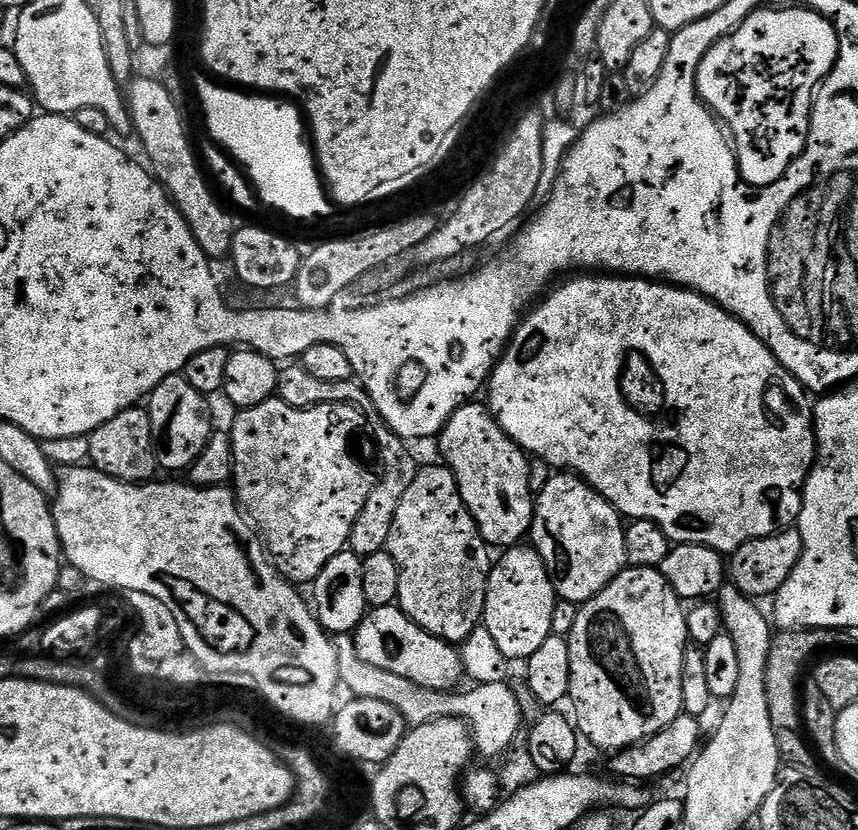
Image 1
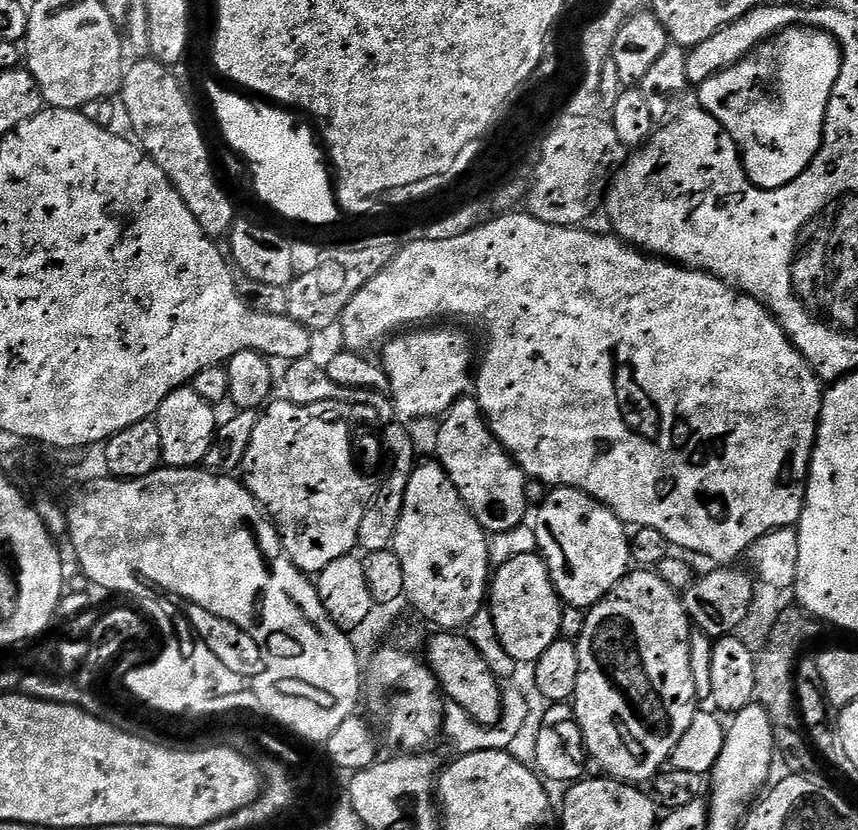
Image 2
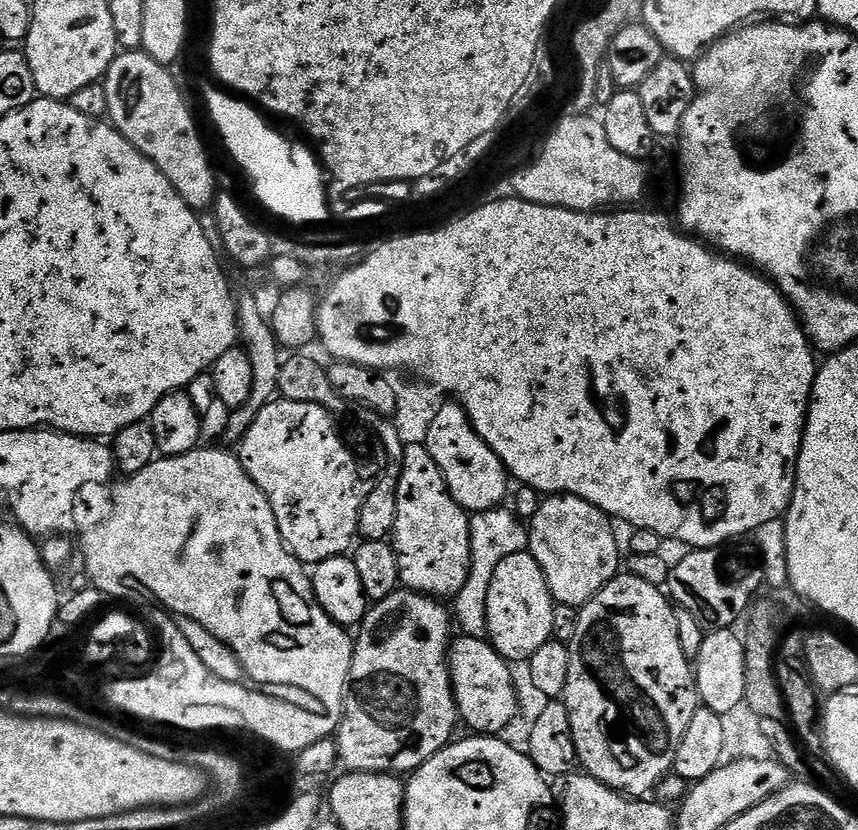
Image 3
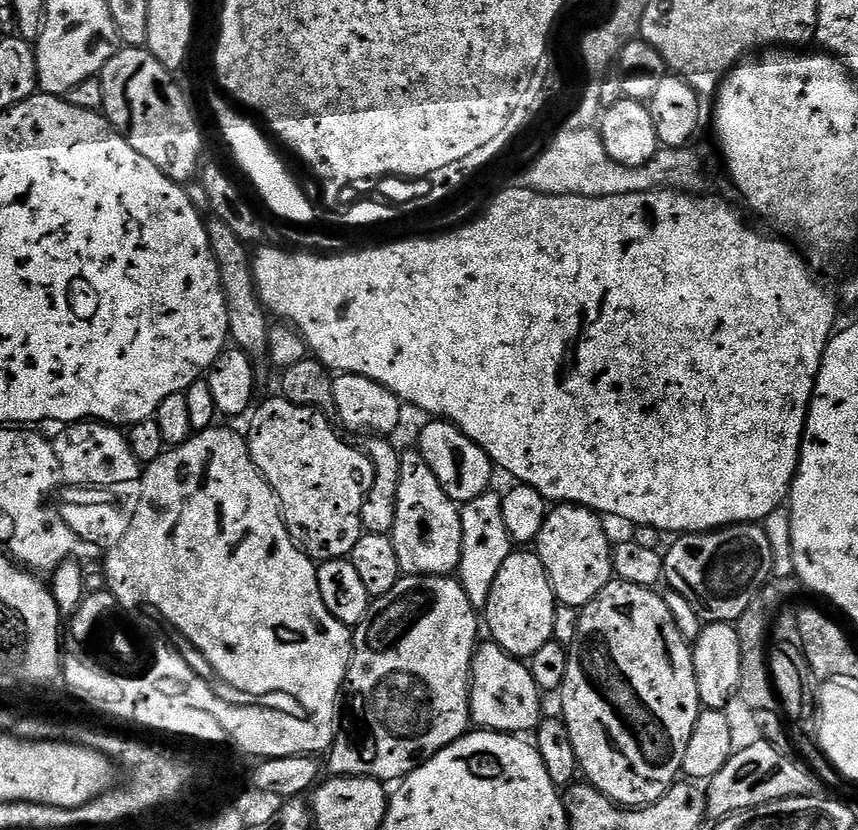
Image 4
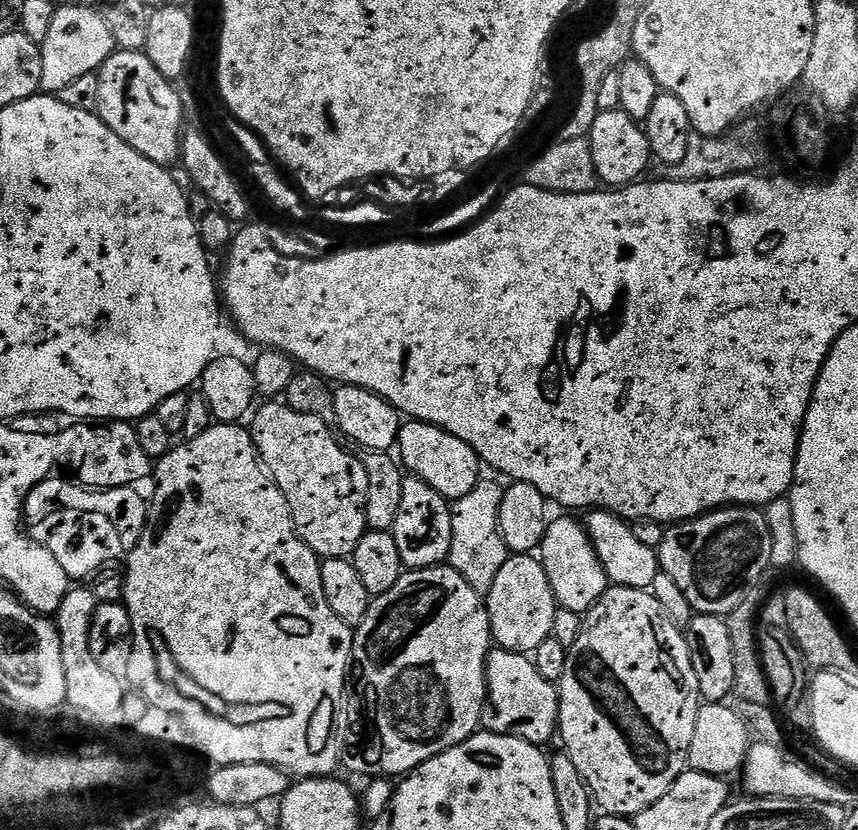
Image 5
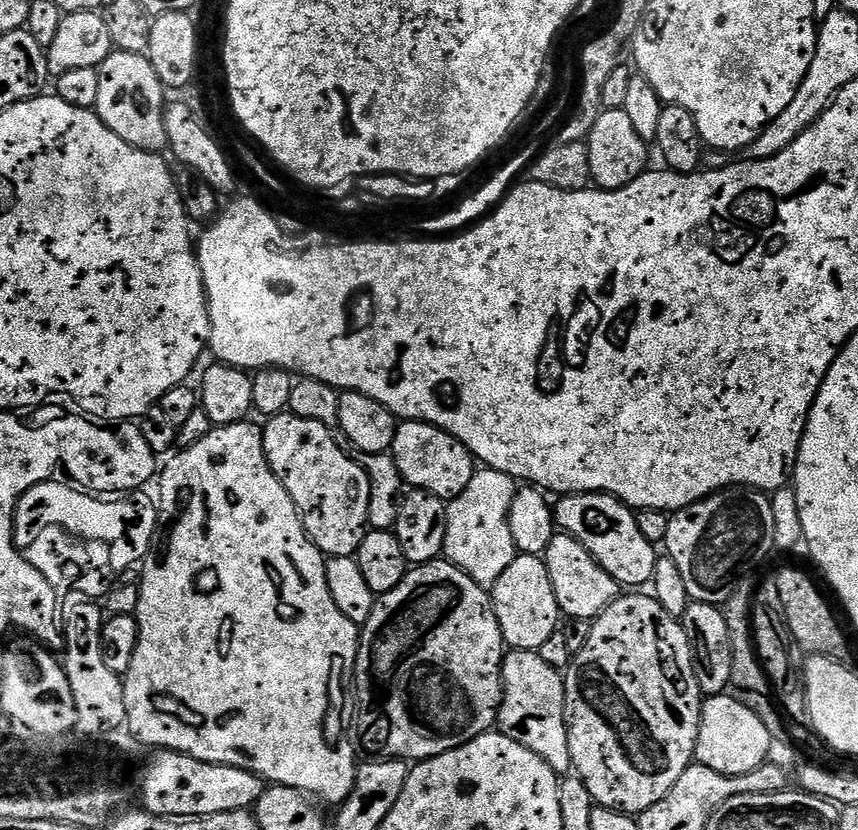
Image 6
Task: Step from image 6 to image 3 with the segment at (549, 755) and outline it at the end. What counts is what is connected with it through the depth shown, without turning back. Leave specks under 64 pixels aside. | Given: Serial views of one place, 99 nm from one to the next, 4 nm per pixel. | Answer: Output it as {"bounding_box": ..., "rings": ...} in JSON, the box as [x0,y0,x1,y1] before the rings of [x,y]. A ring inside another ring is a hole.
{"bounding_box":[448,635,519,734],"rings":[[[457,635],[448,650],[448,673],[452,679],[452,693],[456,710],[476,734],[500,734],[511,726],[519,713],[514,678],[509,661],[497,654],[487,639],[478,636]]]}

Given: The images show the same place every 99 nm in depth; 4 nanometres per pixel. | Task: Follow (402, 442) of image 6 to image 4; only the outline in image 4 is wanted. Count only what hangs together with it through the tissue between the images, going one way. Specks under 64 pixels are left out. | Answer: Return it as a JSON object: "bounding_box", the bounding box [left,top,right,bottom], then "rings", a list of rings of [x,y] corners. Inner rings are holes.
{"bounding_box":[418,418,494,506],"rings":[[[436,418],[428,423],[432,424],[426,425],[420,432],[418,451],[422,458],[426,458],[426,466],[434,470],[442,490],[446,490],[448,497],[456,501],[457,505],[463,506],[489,491],[493,487],[492,472],[494,473],[490,457],[474,441],[466,438],[460,428],[455,428],[447,420]]]}

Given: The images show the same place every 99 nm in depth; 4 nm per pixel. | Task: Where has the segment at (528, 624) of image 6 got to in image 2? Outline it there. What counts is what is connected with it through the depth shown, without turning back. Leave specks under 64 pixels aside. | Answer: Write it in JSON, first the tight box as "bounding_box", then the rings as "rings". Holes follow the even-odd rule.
{"bounding_box":[490,552,562,665],"rings":[[[524,552],[520,556],[509,556],[500,569],[495,569],[490,580],[490,615],[498,642],[517,665],[535,665],[536,659],[558,638],[556,623],[560,620],[562,601],[556,595],[548,577],[548,567],[539,555]]]}

